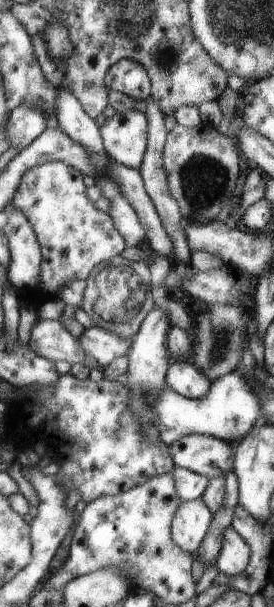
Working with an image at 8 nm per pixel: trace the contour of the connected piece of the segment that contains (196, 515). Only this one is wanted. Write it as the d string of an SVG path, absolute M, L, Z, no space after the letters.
M199 498L181 500L176 508L174 520L171 522L171 536L175 544L182 550L194 554L199 549L211 525L210 508Z

